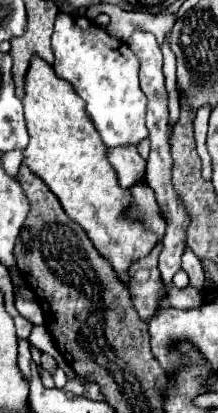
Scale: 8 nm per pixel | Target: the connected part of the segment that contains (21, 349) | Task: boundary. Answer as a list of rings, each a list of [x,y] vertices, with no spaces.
[[[18,340],[18,364],[21,373],[28,382],[31,380],[31,353],[29,347],[30,344],[27,340]]]

